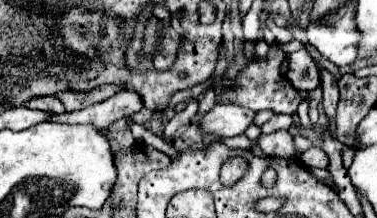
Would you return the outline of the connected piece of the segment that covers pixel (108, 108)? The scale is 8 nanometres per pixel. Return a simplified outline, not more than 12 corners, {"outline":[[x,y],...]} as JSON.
{"outline":[[131,91],[73,113],[53,115],[55,123],[93,125],[107,129],[111,123],[143,107]]}

